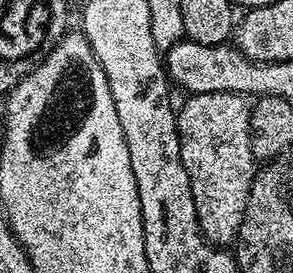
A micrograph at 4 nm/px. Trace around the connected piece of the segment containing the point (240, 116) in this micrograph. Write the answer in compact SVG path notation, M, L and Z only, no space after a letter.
M209 92L190 94L185 97L182 108L177 109L180 158L192 186L192 198L196 202L198 228L209 243L215 246L230 246L237 241L238 231L244 222L246 207L250 201L252 182L256 175L256 161L252 154L254 145L250 130L250 109L245 95L237 92Z

